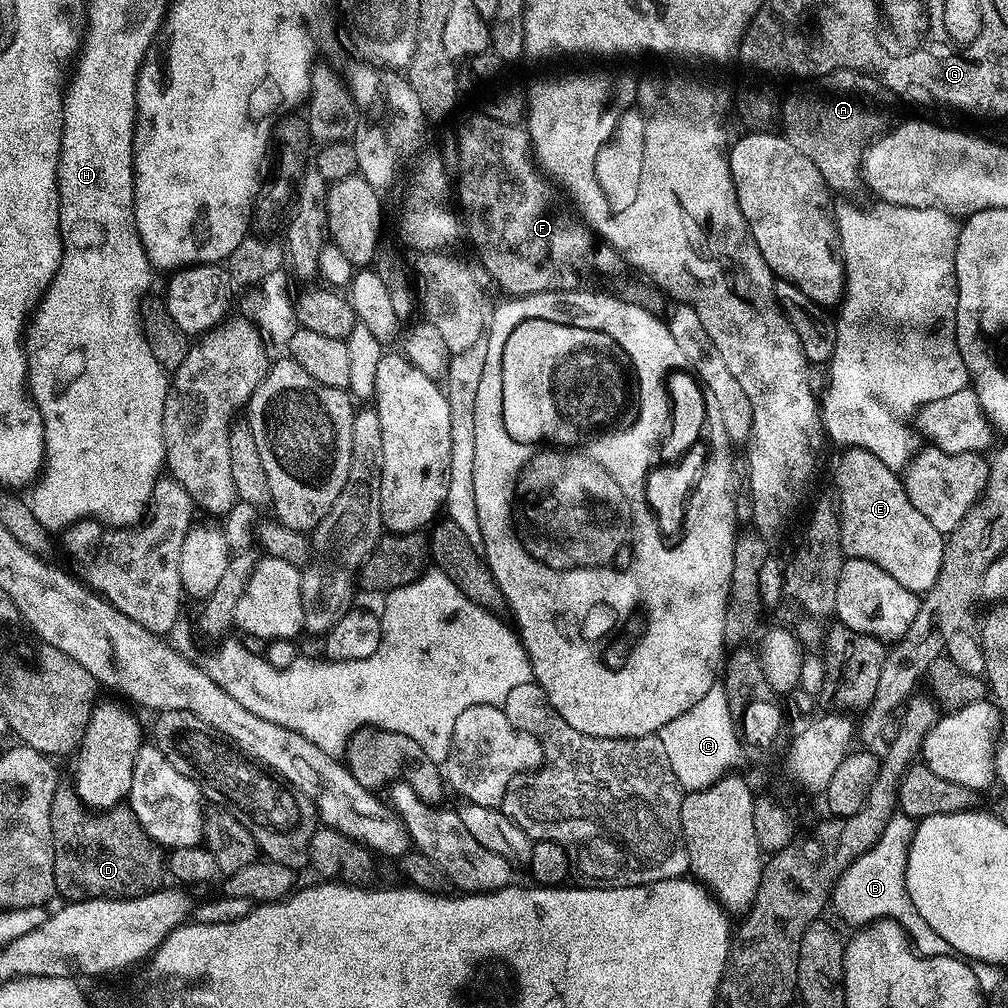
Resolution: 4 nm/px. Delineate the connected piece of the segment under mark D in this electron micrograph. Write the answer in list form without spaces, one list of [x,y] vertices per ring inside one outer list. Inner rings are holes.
[[[61,787],[52,800],[50,830],[54,842],[54,874],[56,891],[65,901],[103,900],[142,896],[161,887],[160,879],[166,876],[166,856],[161,845],[145,835],[131,807],[117,806],[96,818],[90,815],[71,787]]]

